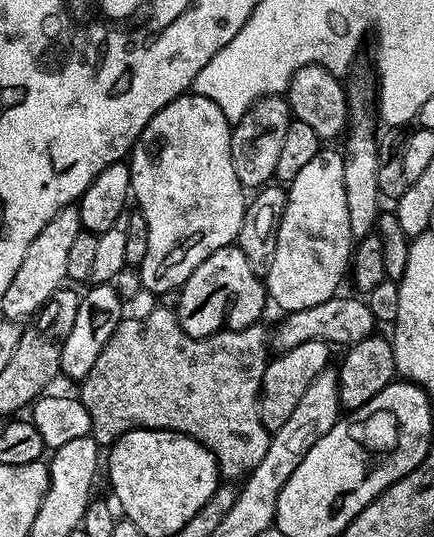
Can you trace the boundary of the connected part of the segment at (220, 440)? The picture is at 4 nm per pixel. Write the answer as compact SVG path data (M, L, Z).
M173 307L154 308L143 320L124 318L116 326L112 338L108 338L104 350L100 350L100 358L96 358L96 366L92 366L92 370L80 384L80 388L82 388L80 399L83 406L88 410L90 430L93 437L98 441L99 445L109 446L121 438L123 434L130 432L134 428L165 428L167 432L179 432L203 444L214 456L214 460L218 464L219 473L227 481L238 482L249 476L252 469L260 466L260 458L264 458L264 454L268 454L271 437L271 433L266 431L262 416L258 412L262 379L268 363L268 355L266 356L266 348L268 352L268 332L267 329L265 332L262 327L261 323L257 323L250 328L231 328L221 332L214 332L210 336L190 336L180 326L177 311Z

